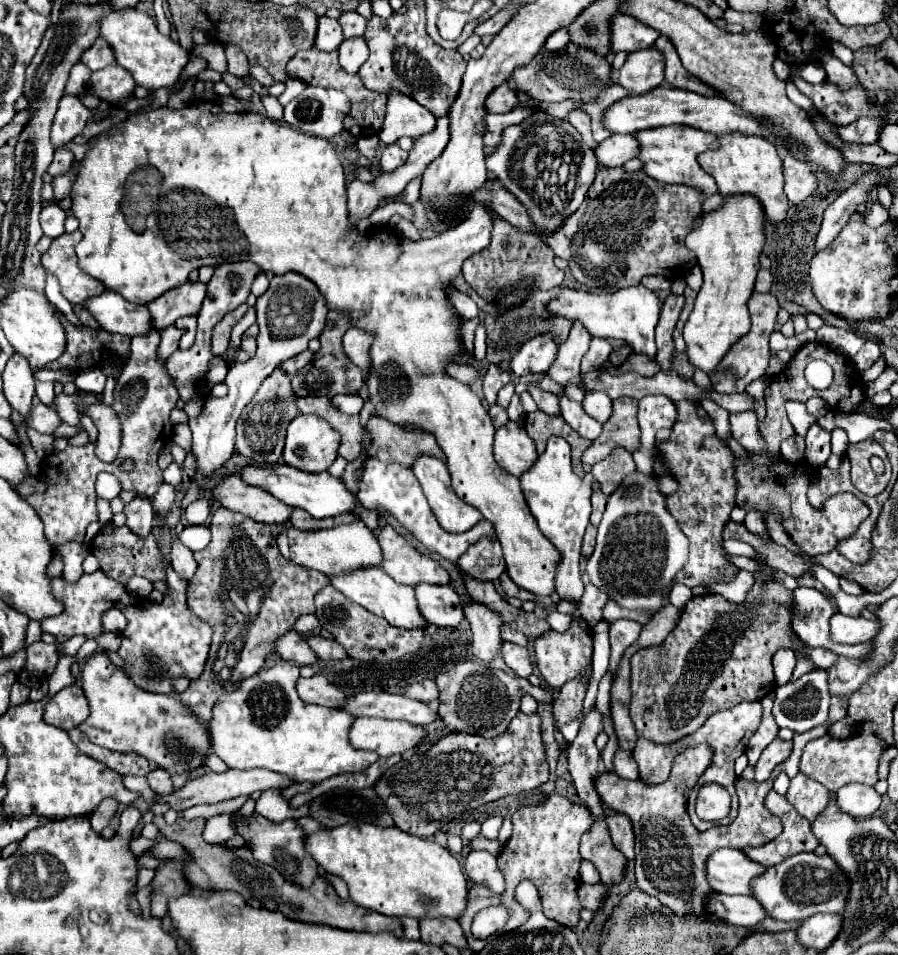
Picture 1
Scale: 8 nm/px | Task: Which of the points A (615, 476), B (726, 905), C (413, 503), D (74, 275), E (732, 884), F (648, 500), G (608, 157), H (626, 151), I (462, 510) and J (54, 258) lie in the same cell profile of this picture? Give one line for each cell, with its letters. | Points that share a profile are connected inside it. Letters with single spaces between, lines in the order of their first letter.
A
B
C
D J
E
F
G H
I

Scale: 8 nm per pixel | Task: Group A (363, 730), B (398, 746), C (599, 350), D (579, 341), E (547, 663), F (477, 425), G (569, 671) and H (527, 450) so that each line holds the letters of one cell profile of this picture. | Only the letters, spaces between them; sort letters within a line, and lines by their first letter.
A B
C
D
E G
F
H

